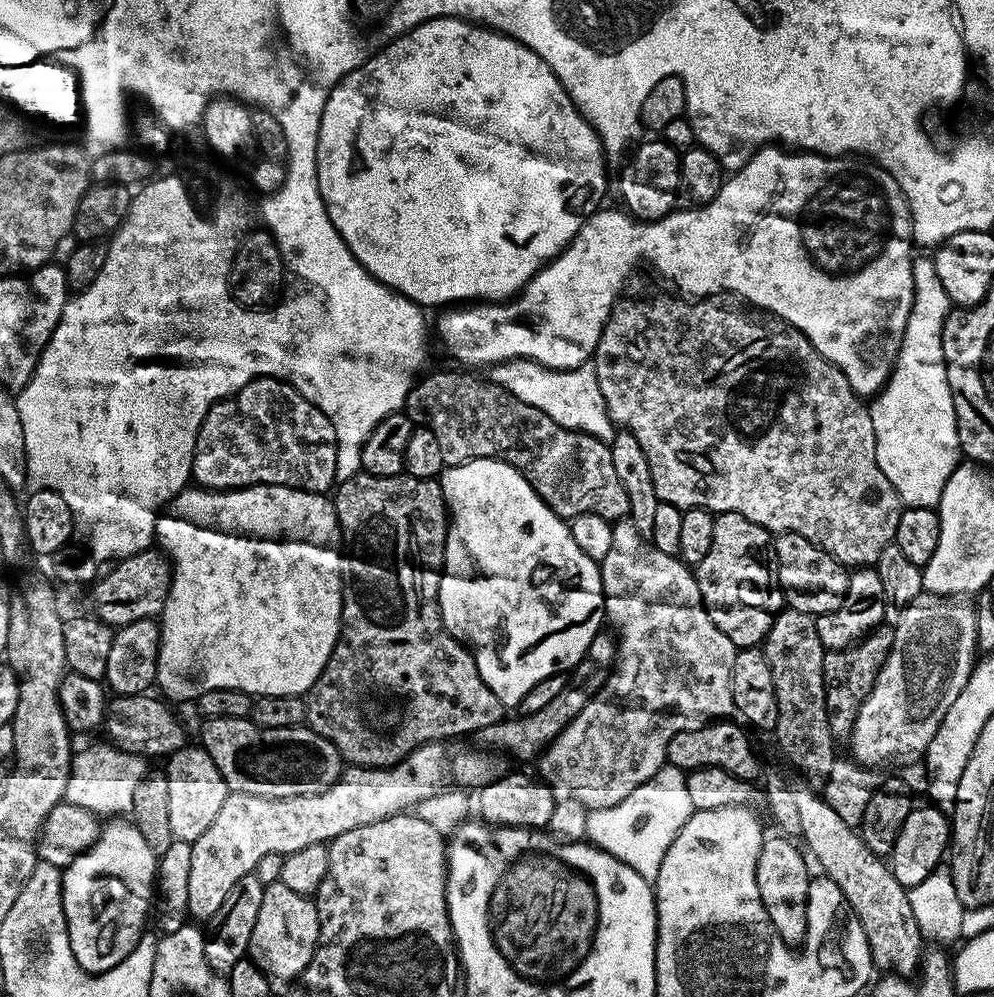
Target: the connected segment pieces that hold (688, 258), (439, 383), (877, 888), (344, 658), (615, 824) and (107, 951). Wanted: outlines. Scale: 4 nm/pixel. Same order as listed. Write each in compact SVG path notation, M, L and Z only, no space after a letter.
M765 146L748 159L741 168L735 169L725 179L724 185L710 202L695 206L680 206L667 212L657 220L638 220L635 216L619 207L601 207L592 213L578 234L567 244L564 251L558 253L551 262L544 265L540 271L530 278L530 282L522 292L517 292L511 300L503 302L472 302L467 306L452 306L439 313L440 321L436 324L436 332L442 343L448 347L450 355L468 364L504 364L508 360L533 360L547 368L557 368L565 372L571 368L585 367L595 357L598 338L606 326L612 313L612 307L617 300L625 295L624 283L632 276L632 271L640 263L649 264L664 280L673 284L675 291L684 298L709 298L720 293L731 294L749 305L755 306L774 316L780 317L790 326L794 326L850 382L850 386L861 398L872 398L879 393L888 380L888 375L896 367L896 359L902 346L902 334L906 330L906 318L910 318L910 306L914 298L914 274L912 261L914 245L912 242L912 215L908 209L906 198L898 186L898 182L881 164L871 158L855 154L847 156L819 156L816 152L807 150L785 150L780 146Z
M448 372L445 376L428 376L417 379L411 390L409 391L406 412L407 415L413 418L419 418L426 422L426 427L432 431L434 438L438 438L438 446L442 450L442 458L445 465L451 466L453 464L465 464L467 460L505 460L507 464L514 465L519 472L522 472L530 482L537 494L539 494L544 501L547 502L550 508L556 512L556 515L561 518L571 518L578 514L598 514L602 518L610 521L617 521L625 519L630 510L630 498L626 496L626 486L622 486L622 478L618 478L618 474L614 470L614 458L612 457L611 447L605 441L599 440L597 436L591 436L585 432L576 432L572 428L563 428L558 422L554 422L554 418L550 418L542 410L538 410L534 406L530 406L526 402L522 402L522 398L514 398L514 394L510 394L500 384L493 384L487 378L479 380L476 376L467 376L464 372Z
M797 787L794 807L798 809L799 835L804 836L803 847L810 856L812 851L811 859L816 859L824 867L823 875L833 880L838 890L842 890L856 920L862 922L862 934L866 934L873 965L884 974L911 977L920 967L926 942L920 934L914 910L910 910L908 889L899 884L891 867L868 849L859 831L847 825L821 793L819 796L808 788Z
M361 471L348 481L340 482L335 492L336 517L340 523L342 544L346 549L346 559L342 564L344 601L340 615L340 637L336 639L336 645L322 674L318 674L311 692L307 693L307 727L313 728L315 732L324 732L326 726L320 720L336 720L336 726L338 729L344 730L344 736L333 735L331 742L349 765L388 768L398 763L399 760L405 760L418 746L445 741L448 738L446 736L464 736L467 732L478 734L486 726L494 726L498 721L505 719L506 706L498 698L498 694L494 694L494 690L490 690L490 686L486 686L486 682L482 682L482 674L478 674L478 666L471 651L444 629L444 623L440 617L440 578L444 570L448 509L444 506L444 495L440 489L439 479L419 480L407 474L371 476L369 472Z
M665 766L654 774L652 780L640 784L634 794L626 794L622 802L609 808L591 809L584 831L587 843L595 844L606 854L618 858L618 862L642 874L644 880L655 882L670 842L694 811L690 793L686 791L685 775L683 768Z
M128 818L109 819L100 829L100 836L84 852L78 854L63 869L62 902L64 917L70 934L70 950L84 972L97 973L110 970L122 962L134 950L134 946L145 935L144 923L150 920L150 909L154 904L154 889L157 887L158 853L150 850L146 838Z

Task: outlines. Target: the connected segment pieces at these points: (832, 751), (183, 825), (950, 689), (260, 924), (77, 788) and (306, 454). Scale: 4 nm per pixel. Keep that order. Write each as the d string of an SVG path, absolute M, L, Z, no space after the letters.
M785 607L772 618L770 630L764 636L762 651L774 678L774 694L778 698L778 722L774 729L776 740L784 756L804 776L823 781L838 759L837 741L830 734L830 722L826 718L826 690L824 689L825 649L818 638L818 624L813 617L793 608Z
M185 746L177 749L167 757L166 764L166 807L170 814L170 830L173 840L185 840L189 844L210 828L218 810L222 810L222 802L230 791L229 781L214 766L210 754L206 754L199 746Z
M921 591L904 608L900 621L895 621L894 646L886 662L880 665L876 681L862 706L852 727L850 745L851 759L867 769L876 770L879 764L888 764L899 756L915 757L927 748L930 738L938 730L946 710L950 710L954 698L962 694L962 686L970 678L978 659L978 622L976 609L969 601L955 596L935 596L932 592Z
M279 882L265 887L262 910L254 922L254 934L248 947L251 959L273 981L295 981L303 977L310 958L320 943L320 912L309 897Z
M111 743L77 749L72 755L72 774L64 790L65 803L88 808L97 816L131 813L134 789L148 771L147 761L133 752L122 751Z
M260 376L240 390L208 407L202 426L196 435L192 480L199 487L227 492L230 488L248 488L251 484L285 484L307 492L327 493L337 483L336 436L330 418L308 401L287 380Z

